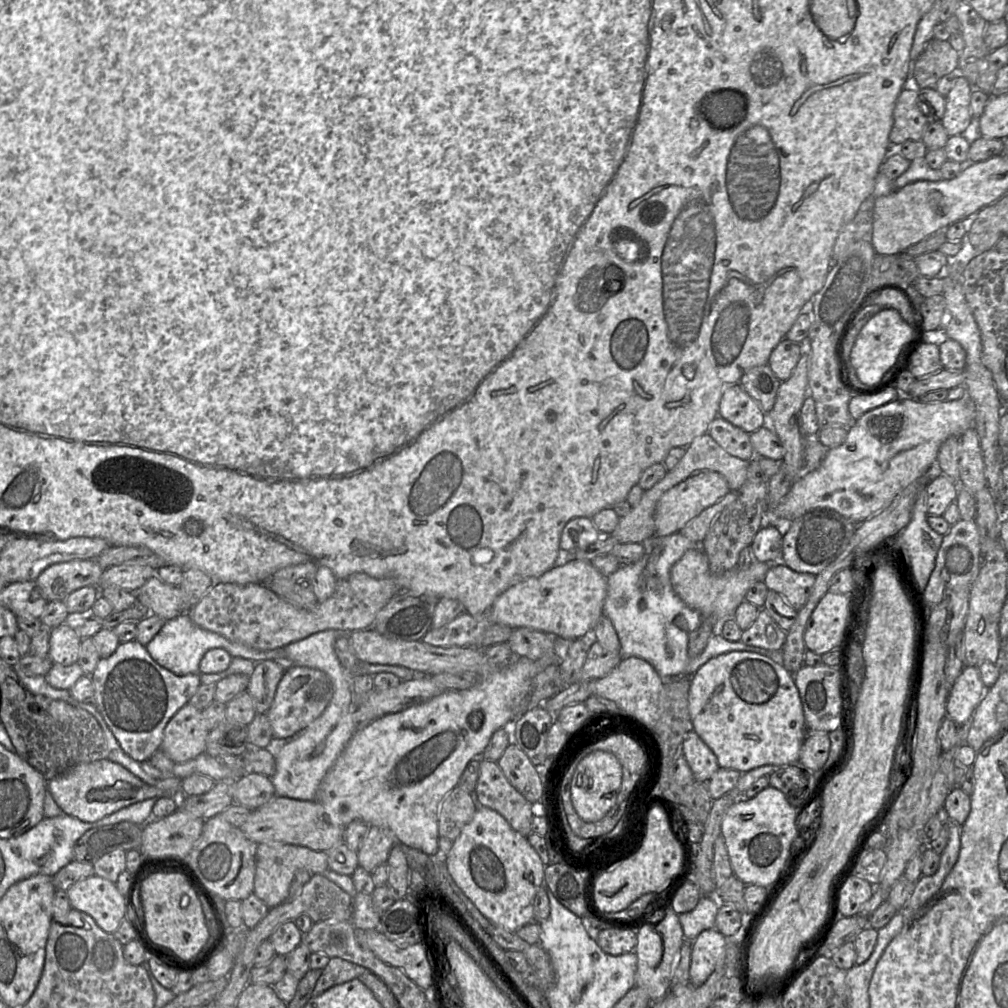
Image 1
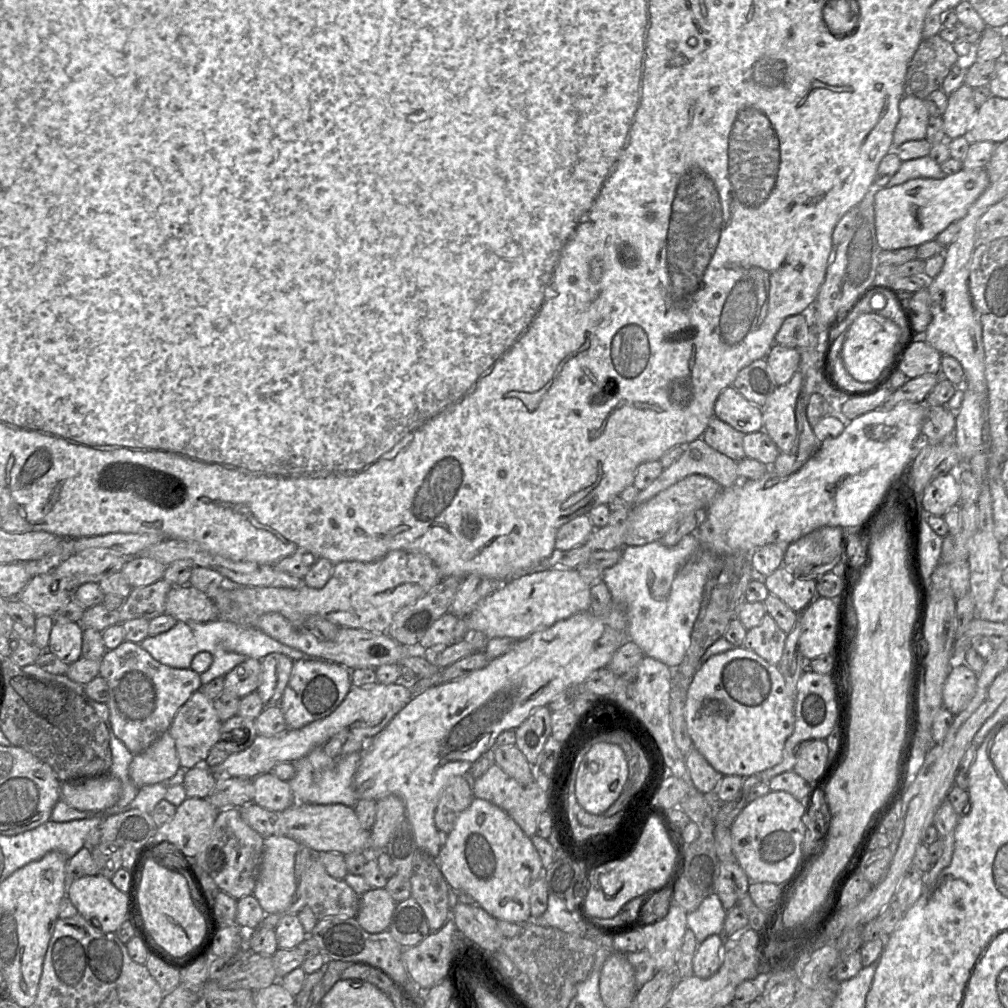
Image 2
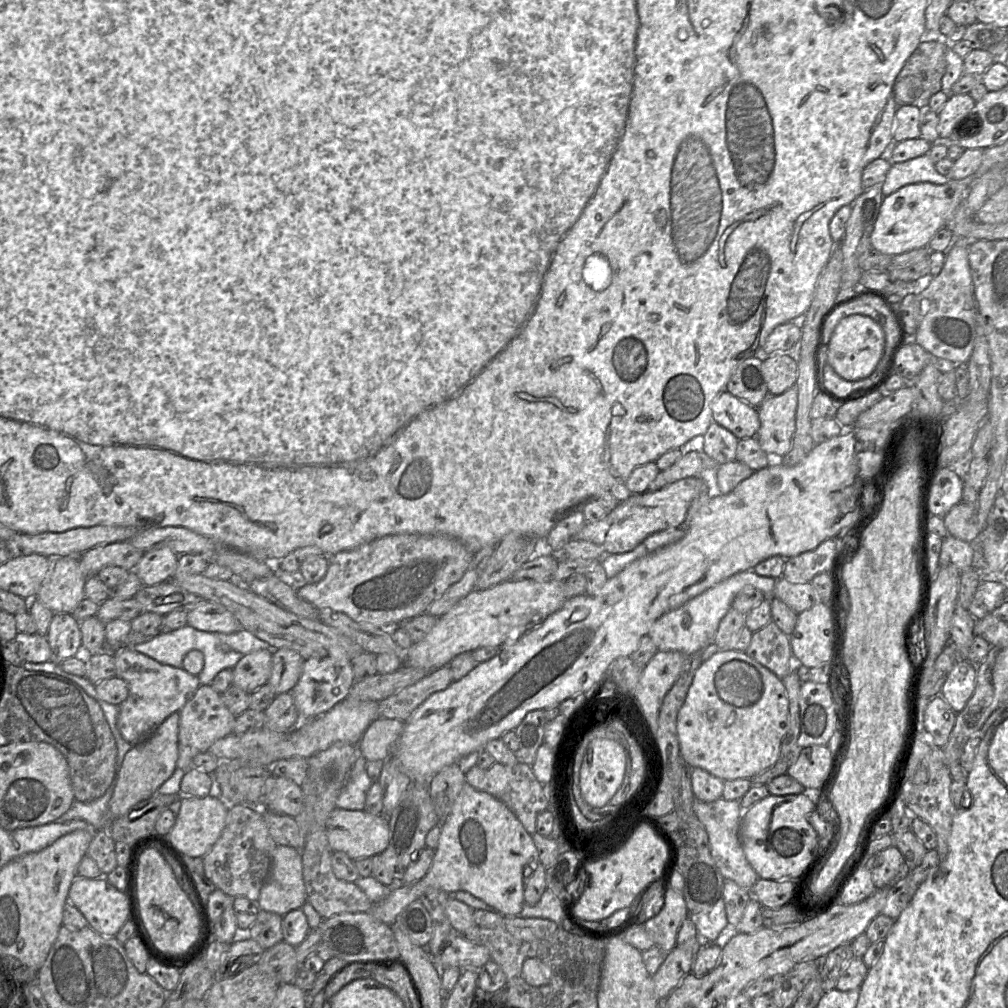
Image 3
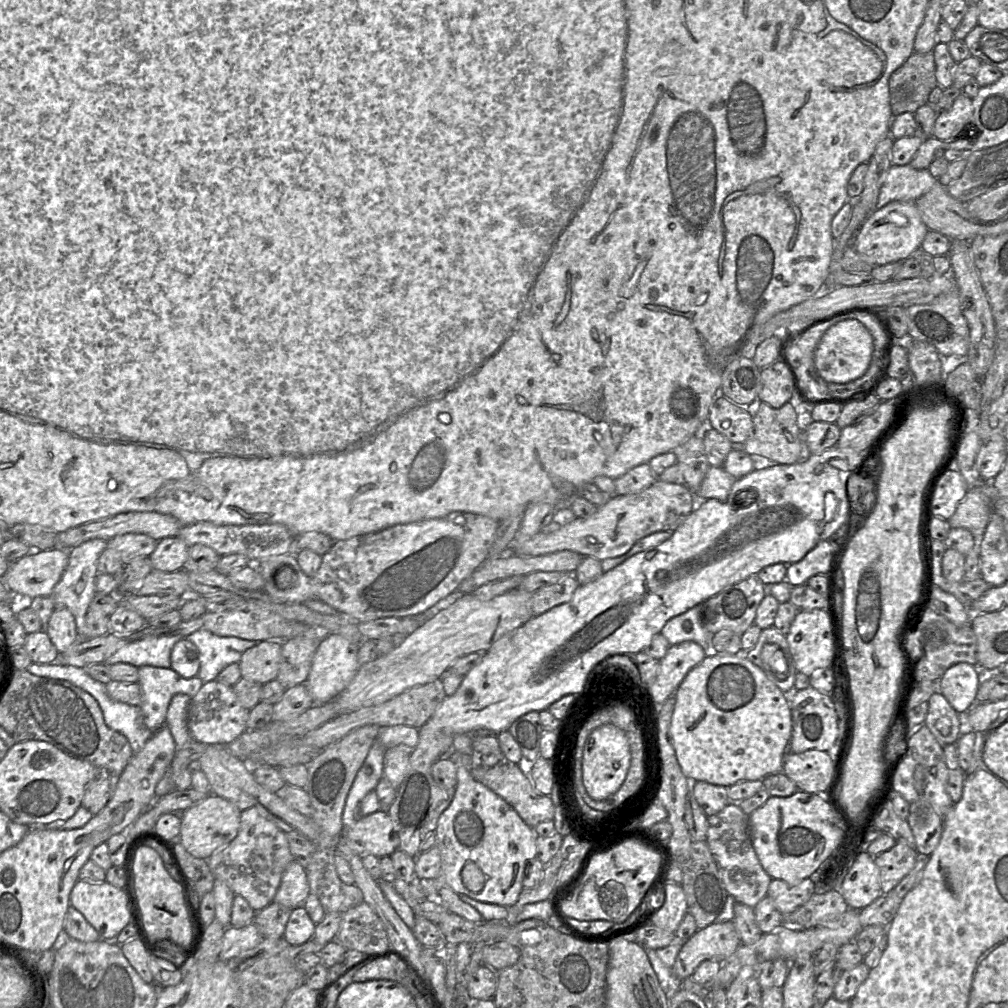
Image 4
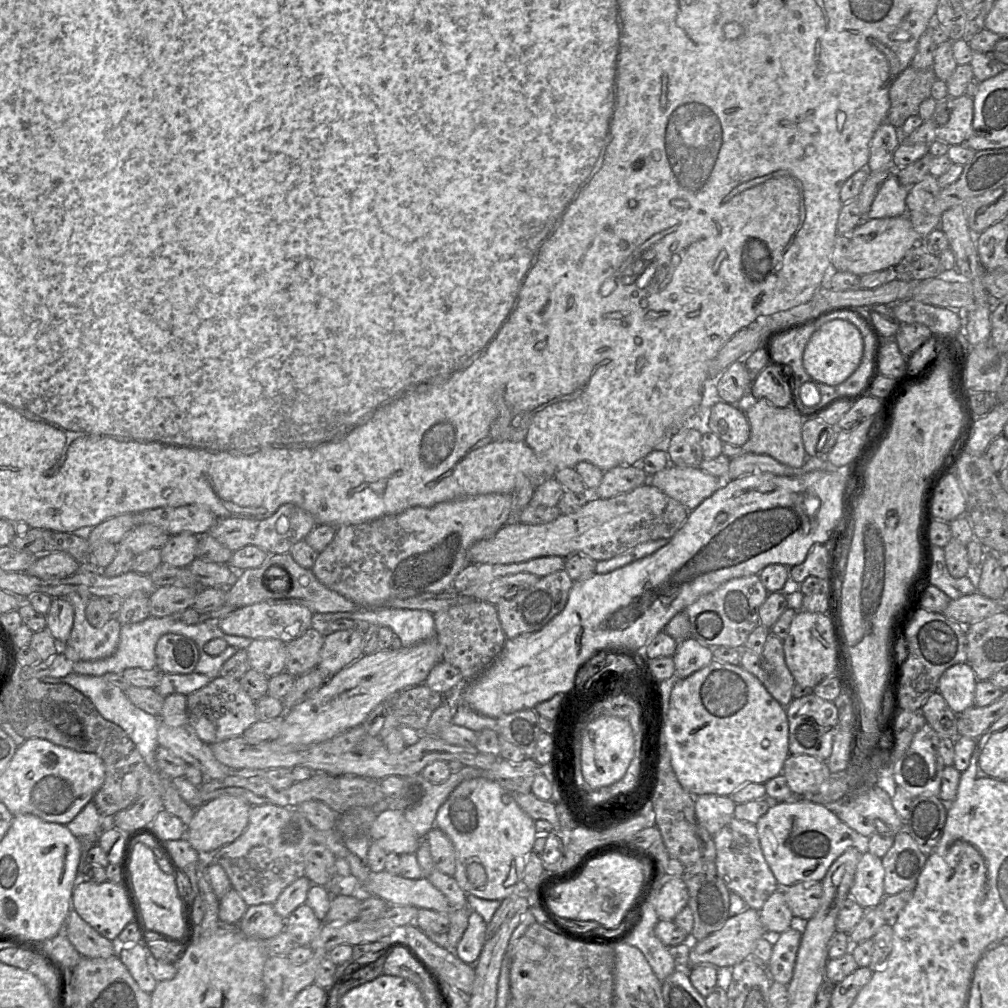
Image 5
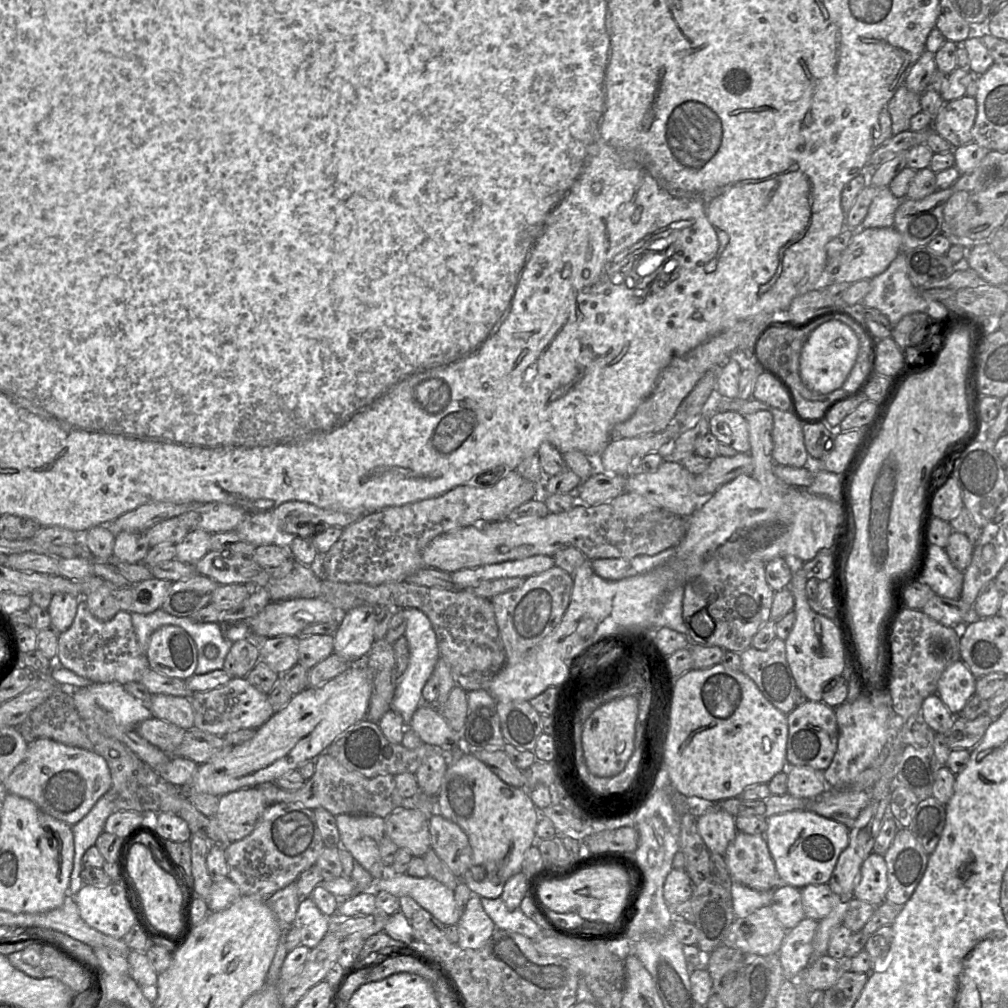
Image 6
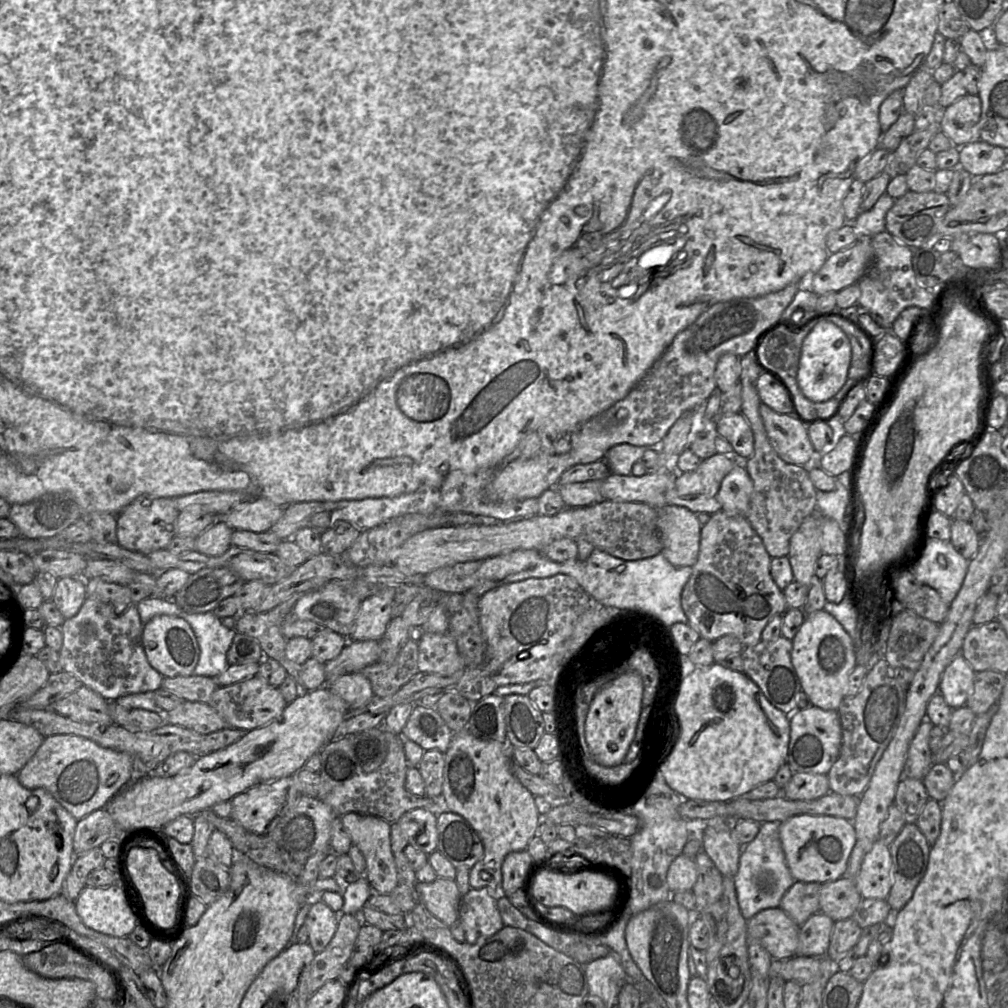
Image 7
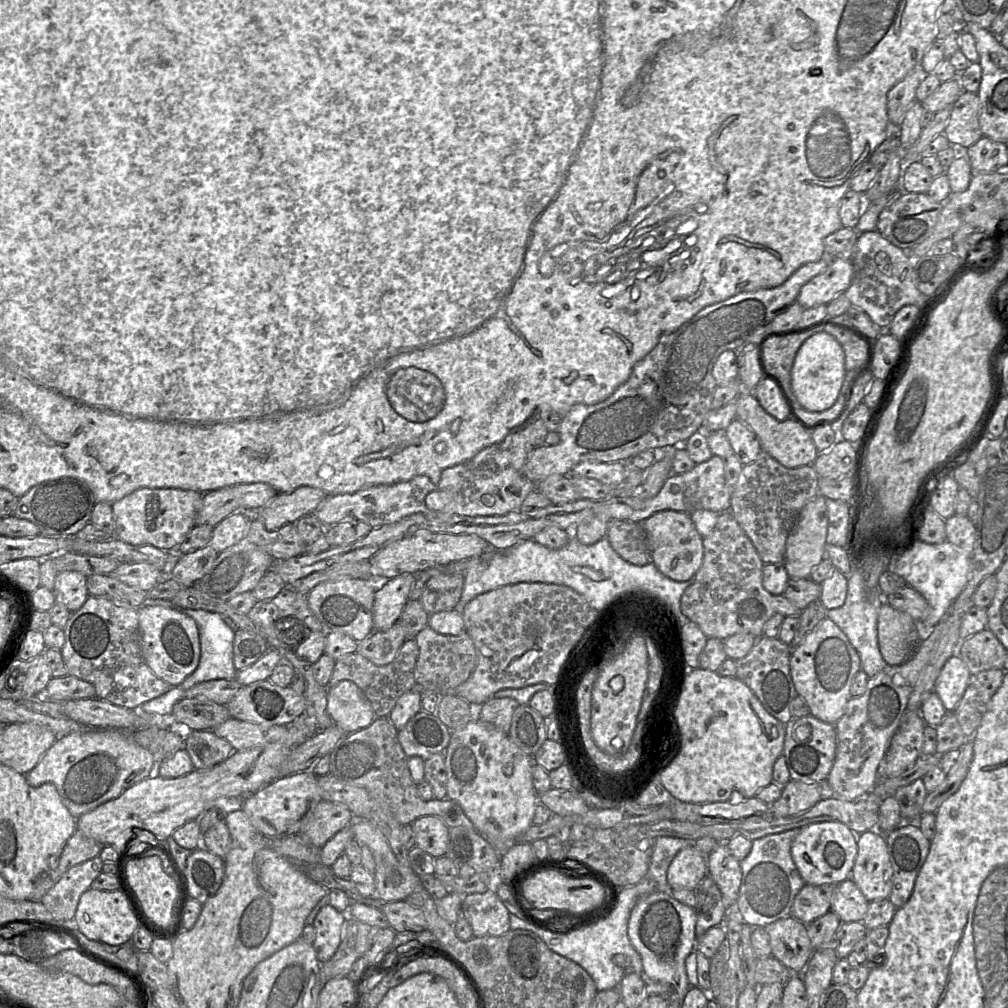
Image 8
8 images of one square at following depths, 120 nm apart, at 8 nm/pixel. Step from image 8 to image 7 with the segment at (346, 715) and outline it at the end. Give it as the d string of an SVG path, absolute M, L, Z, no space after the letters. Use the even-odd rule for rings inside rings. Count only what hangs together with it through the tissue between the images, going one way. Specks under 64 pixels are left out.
M361 672L342 675L327 686L347 704L349 710L362 708L374 698L371 683Z

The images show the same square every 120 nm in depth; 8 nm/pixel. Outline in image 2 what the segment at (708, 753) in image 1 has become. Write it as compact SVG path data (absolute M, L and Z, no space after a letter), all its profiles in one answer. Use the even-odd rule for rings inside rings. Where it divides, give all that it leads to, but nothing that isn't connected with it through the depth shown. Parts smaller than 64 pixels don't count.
M694 747L685 757L685 764L696 789L703 794L713 794L724 775L716 771Z

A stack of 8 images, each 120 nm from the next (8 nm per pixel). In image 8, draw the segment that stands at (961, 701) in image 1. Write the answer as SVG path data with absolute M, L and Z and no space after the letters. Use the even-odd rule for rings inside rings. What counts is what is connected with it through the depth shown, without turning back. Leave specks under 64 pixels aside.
M955 654L944 664L934 687L947 712L953 712L969 684L971 673L965 662Z

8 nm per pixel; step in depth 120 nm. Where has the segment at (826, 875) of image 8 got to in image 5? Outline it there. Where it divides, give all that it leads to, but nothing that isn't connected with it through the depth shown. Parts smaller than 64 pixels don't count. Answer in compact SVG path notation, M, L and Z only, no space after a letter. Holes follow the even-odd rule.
M808 799L778 802L755 824L764 858L779 887L821 881L832 863L849 847L868 852L868 839L841 821L831 806Z

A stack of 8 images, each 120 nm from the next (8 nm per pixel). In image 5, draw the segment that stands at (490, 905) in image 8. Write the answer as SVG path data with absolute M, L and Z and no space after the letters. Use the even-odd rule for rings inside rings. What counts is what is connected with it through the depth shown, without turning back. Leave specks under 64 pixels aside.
M470 912L468 927L454 951L460 960L470 965L476 964L486 941L486 925L480 914Z

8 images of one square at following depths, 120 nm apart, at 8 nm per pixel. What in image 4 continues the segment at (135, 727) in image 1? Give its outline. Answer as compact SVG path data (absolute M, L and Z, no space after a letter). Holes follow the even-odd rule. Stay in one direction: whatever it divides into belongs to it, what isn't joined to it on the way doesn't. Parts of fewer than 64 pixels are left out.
M141 666L138 675L142 691L139 707L143 723L151 731L165 724L168 706L174 695L185 694L192 698L204 684L198 676L183 678L171 668Z

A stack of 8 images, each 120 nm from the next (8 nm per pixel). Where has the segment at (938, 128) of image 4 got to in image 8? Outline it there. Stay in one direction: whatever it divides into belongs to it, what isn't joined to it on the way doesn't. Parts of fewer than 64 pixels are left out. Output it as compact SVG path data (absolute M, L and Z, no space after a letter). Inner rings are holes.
M963 91L951 107L951 114L943 133L951 146L967 149L983 137L979 125L977 93Z

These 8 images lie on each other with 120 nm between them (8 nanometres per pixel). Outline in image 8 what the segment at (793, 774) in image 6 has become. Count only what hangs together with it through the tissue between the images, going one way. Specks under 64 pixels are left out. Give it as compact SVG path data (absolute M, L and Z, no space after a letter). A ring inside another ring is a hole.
M790 780L783 786L780 798L771 804L771 811L781 817L794 816L809 810L826 795L826 783Z

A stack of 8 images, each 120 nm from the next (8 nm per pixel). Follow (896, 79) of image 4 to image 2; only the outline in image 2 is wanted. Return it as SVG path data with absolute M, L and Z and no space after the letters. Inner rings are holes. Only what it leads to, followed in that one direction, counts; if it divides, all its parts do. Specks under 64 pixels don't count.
M938 34L922 39L912 56L904 79L904 96L925 100L933 91L941 89L951 67L963 61L950 42Z

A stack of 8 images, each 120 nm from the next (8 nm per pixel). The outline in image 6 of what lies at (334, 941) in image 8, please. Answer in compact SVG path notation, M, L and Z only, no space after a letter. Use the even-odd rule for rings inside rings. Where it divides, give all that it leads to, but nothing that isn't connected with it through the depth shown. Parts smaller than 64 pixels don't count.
M311 897L301 899L292 927L300 935L301 945L313 949L331 929L332 919L324 915Z

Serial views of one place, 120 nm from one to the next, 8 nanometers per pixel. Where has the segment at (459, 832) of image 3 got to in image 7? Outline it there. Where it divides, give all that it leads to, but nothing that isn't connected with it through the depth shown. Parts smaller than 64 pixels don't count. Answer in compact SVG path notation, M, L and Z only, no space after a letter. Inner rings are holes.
M466 726L460 732L453 732L444 758L442 795L447 810L464 817L484 846L483 857L470 869L470 887L485 888L491 897L498 900L506 896L502 888L504 858L511 852L527 848L529 841L538 834L542 816L534 803L534 795L511 772L508 741L478 739Z

